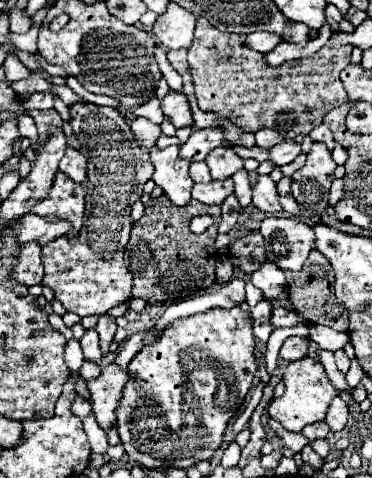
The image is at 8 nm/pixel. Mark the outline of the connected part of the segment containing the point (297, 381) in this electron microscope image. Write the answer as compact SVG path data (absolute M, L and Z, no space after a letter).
M303 358L289 362L285 372L283 372L283 384L285 384L285 394L281 398L275 398L269 404L269 416L279 420L287 430L291 432L301 432L307 424L315 424L325 420L327 410L331 400L337 396L337 390L333 388L329 376L323 370L323 364L315 358Z

